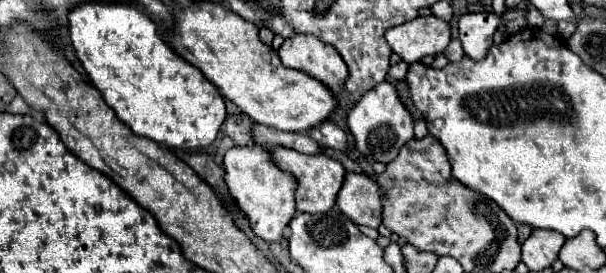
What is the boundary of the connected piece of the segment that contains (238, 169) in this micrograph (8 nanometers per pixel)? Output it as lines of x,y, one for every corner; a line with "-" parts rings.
261,145
229,149
225,153
223,169
229,197
249,221
251,231
265,243
281,241
289,221
295,215
295,179
273,167
273,163
269,163
269,151

